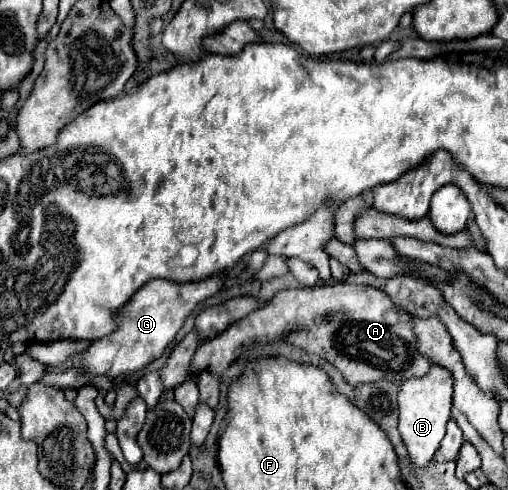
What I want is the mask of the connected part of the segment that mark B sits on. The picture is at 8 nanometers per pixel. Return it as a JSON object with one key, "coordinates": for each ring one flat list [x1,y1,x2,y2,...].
{"coordinates":[[433,364,429,374,423,378,411,378,405,380,399,390,399,434,403,438,403,444,407,448,409,460,415,466,427,466,437,452,443,436,445,436,445,424,449,422,449,410,451,410,451,398,453,398,453,376,447,368]]}

